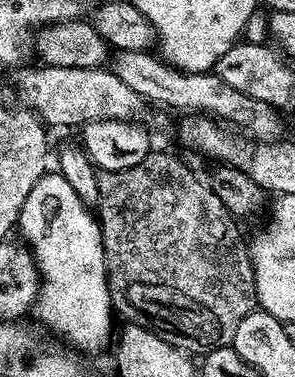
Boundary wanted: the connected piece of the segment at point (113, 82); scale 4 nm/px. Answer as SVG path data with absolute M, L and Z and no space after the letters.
M25 66L16 73L17 92L22 96L24 107L32 108L46 125L54 124L57 128L84 126L96 120L133 120L141 112L143 101L123 78L116 76L108 67L100 68L64 68L63 66Z

